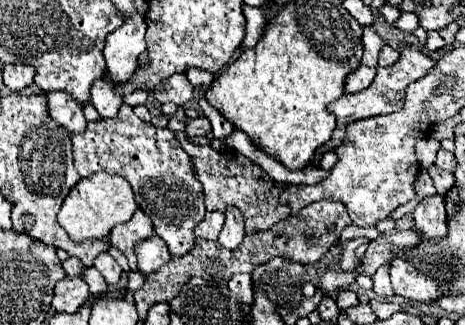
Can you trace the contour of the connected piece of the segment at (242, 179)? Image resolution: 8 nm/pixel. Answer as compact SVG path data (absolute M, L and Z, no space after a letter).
M174 133L178 143L182 145L182 149L190 155L192 159L192 171L196 175L196 179L202 183L204 187L204 203L206 209L212 211L226 211L226 207L238 207L246 219L246 233L254 233L254 231L264 231L270 229L274 223L278 223L280 219L288 219L290 217L290 209L282 207L278 203L278 195L286 189L286 185L272 181L258 165L254 165L248 157L234 153L234 151L216 151L210 145L202 147L192 143L186 133Z

